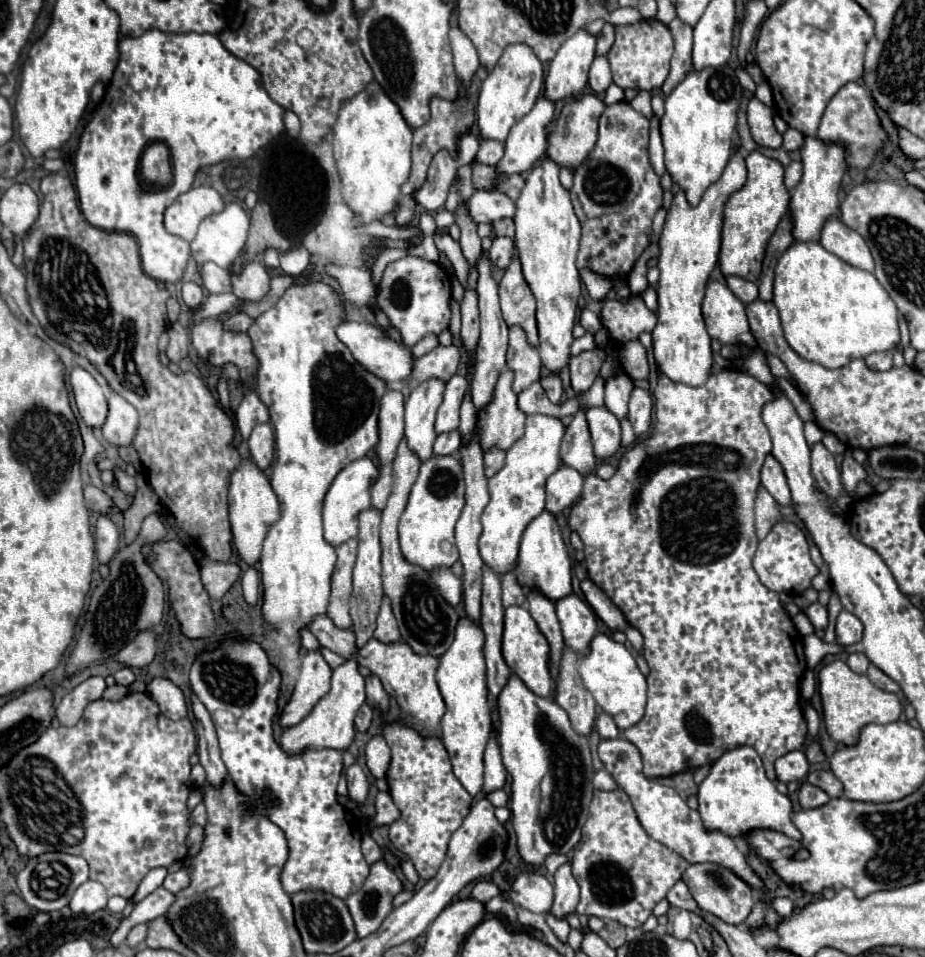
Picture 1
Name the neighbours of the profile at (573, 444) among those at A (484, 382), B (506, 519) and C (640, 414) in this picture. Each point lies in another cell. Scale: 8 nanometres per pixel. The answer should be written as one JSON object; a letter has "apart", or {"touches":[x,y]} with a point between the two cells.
{"A":"apart","B":{"touches":[560,445]},"C":"apart"}

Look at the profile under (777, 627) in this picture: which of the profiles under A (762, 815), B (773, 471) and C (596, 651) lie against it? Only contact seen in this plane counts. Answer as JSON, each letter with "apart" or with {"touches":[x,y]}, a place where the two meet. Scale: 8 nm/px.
{"A":{"touches":[757,754]},"B":{"touches":[761,468]},"C":{"touches":[645,705]}}

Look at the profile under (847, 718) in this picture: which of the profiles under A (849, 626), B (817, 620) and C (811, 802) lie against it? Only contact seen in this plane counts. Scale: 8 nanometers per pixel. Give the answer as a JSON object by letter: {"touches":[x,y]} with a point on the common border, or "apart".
{"A":"apart","B":"apart","C":"apart"}

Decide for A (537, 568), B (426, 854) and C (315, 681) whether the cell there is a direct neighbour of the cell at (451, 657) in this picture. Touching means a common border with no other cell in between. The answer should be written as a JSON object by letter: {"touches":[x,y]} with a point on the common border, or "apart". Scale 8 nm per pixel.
{"A":"apart","B":{"touches":[453,771]},"C":"apart"}

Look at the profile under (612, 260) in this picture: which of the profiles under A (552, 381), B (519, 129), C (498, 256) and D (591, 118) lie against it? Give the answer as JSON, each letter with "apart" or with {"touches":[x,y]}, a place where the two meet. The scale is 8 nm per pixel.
{"A":"apart","B":"apart","C":"apart","D":{"touches":[596,139]}}

